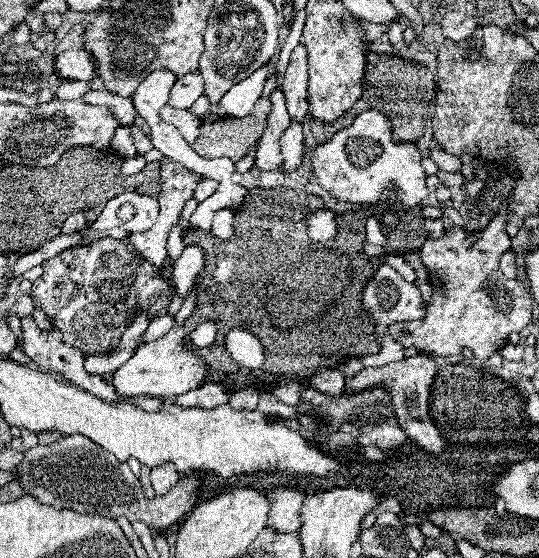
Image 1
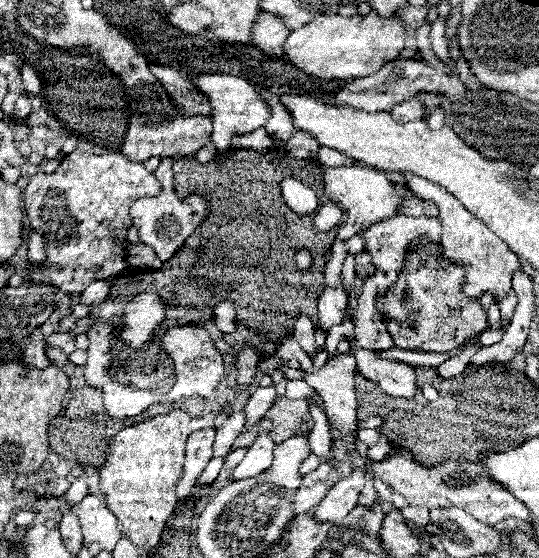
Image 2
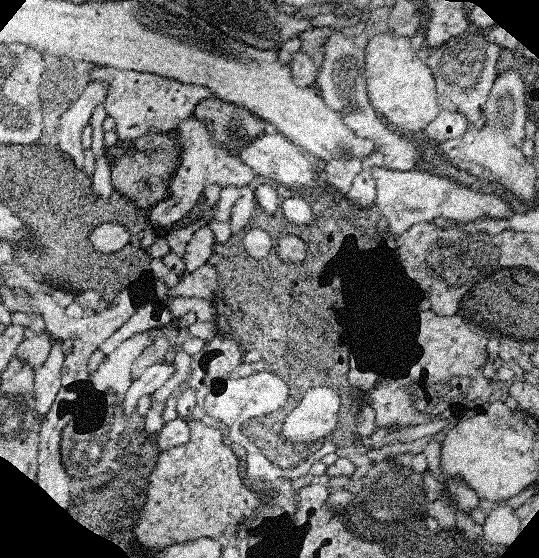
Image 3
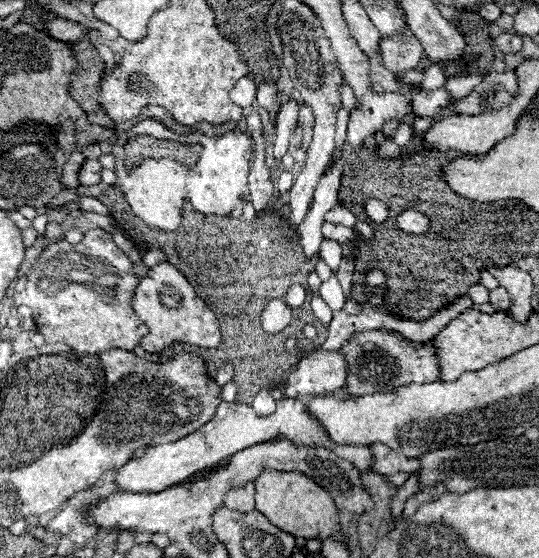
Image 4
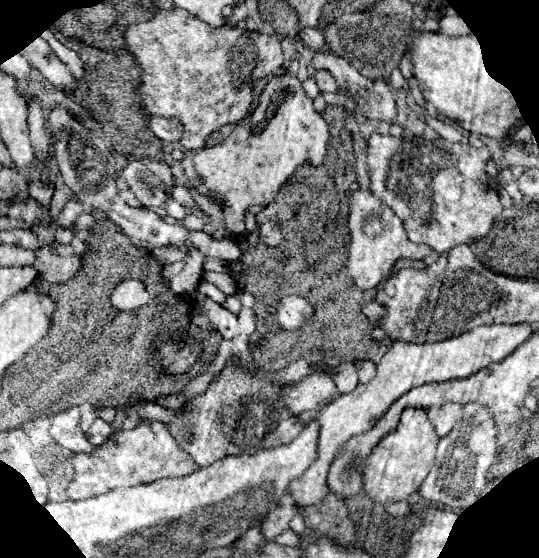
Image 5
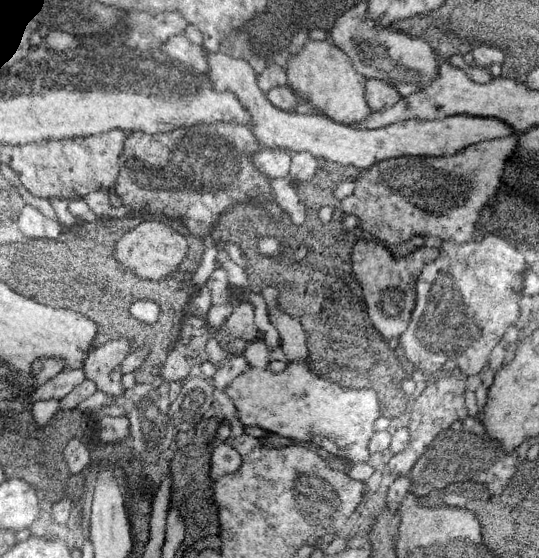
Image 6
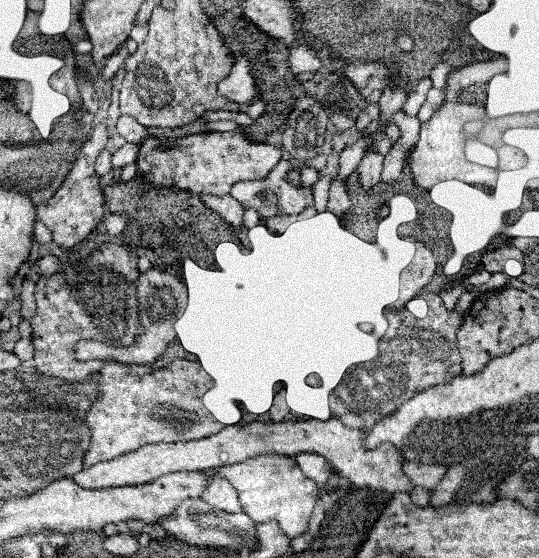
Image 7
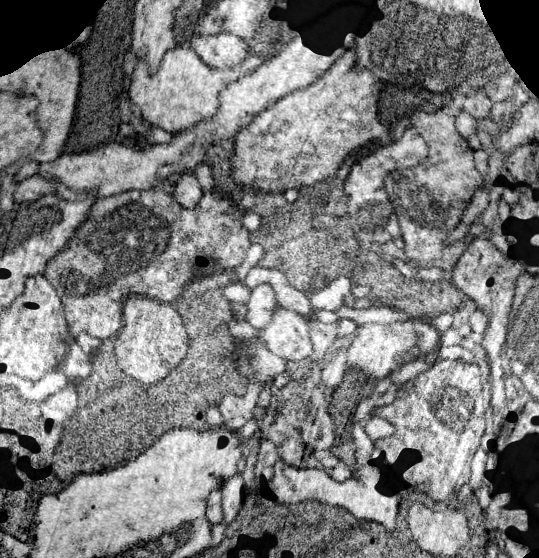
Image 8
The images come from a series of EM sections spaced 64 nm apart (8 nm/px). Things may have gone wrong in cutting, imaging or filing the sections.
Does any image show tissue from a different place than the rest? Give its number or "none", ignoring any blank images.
none

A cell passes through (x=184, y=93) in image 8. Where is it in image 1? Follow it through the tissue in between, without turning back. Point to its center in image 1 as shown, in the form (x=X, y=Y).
(x=220, y=530)

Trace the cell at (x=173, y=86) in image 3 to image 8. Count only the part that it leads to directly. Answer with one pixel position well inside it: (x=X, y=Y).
(x=30, y=337)

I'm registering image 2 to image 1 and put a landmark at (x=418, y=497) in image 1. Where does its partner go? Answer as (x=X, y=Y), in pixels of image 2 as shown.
(x=150, y=16)

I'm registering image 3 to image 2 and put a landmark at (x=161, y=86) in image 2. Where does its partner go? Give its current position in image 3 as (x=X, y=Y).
(x=473, y=238)

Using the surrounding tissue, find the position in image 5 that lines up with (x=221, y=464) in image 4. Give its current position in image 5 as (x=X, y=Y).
(x=441, y=383)

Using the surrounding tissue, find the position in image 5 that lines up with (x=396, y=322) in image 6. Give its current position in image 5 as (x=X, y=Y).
(x=370, y=205)

